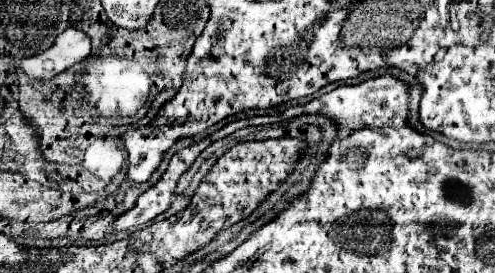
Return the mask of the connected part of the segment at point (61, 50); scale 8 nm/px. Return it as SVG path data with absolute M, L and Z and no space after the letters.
M67 28L63 34L57 36L55 44L31 58L21 60L23 72L33 80L49 80L73 64L85 60L91 52L91 40L85 32Z

